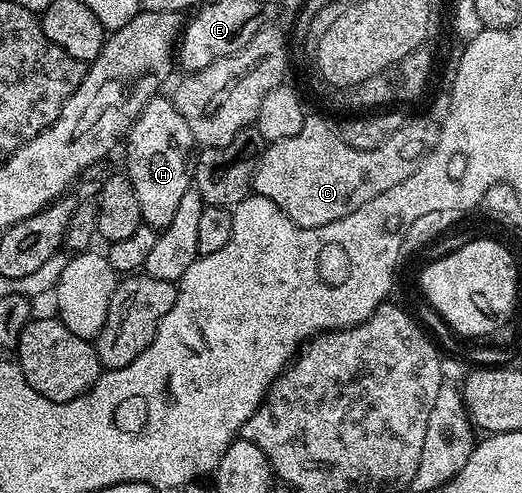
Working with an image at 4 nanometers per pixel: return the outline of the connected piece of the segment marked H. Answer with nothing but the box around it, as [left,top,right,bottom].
[123,97,195,229]

